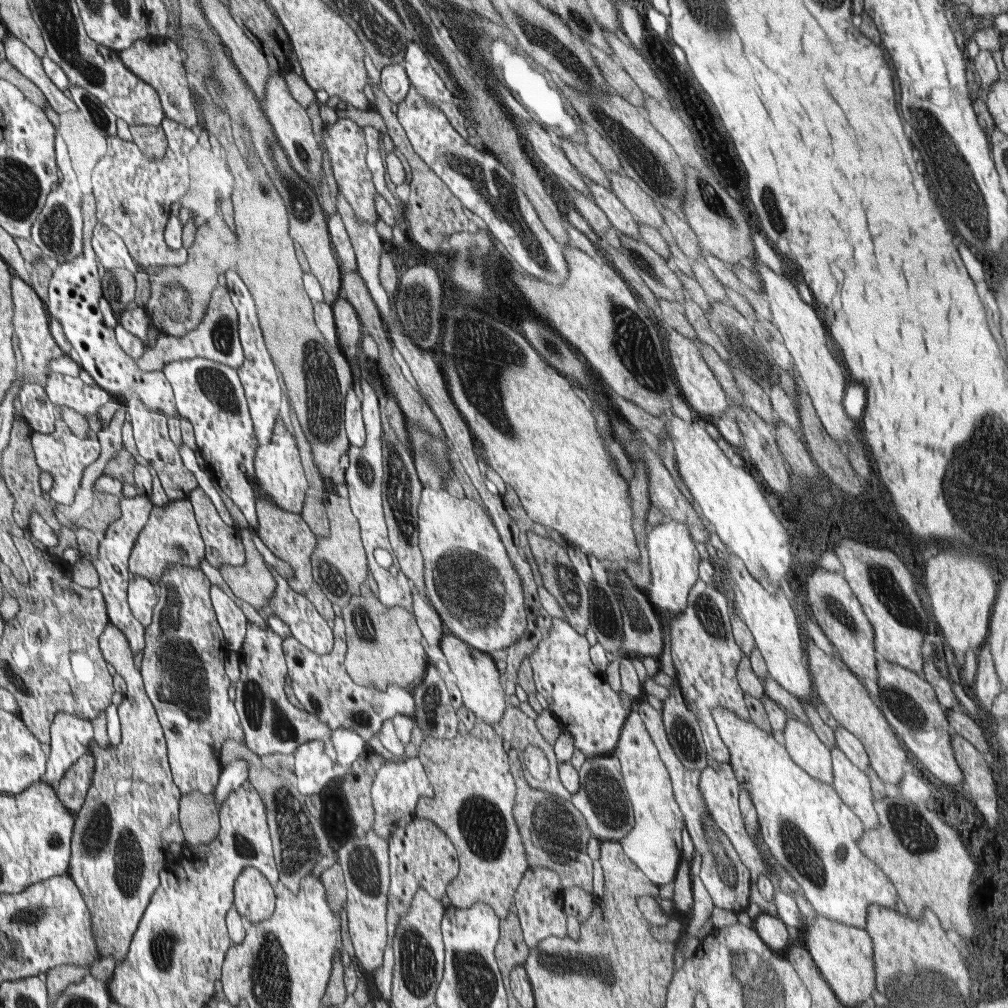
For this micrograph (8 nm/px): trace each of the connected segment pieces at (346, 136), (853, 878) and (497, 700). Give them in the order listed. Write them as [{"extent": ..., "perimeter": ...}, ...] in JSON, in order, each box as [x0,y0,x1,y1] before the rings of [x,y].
[{"extent":[318,114,378,226],"perimeter":[[[342,114],[340,119],[332,125],[324,124],[322,136],[318,142],[326,146],[330,168],[332,168],[340,192],[346,196],[348,204],[354,208],[354,214],[360,222],[375,226],[378,211],[376,210],[376,185],[372,182],[372,172],[366,166],[366,140],[360,126],[356,126],[347,114]]]},{"extent":[714,705,898,928],"perimeter":[[[718,705],[714,707],[714,720],[719,725],[721,738],[730,750],[729,765],[737,778],[741,790],[746,790],[754,802],[761,836],[777,860],[786,868],[803,895],[812,904],[818,915],[835,923],[851,927],[866,928],[866,913],[870,905],[888,907],[898,911],[898,894],[883,870],[858,849],[857,840],[863,834],[864,826],[855,813],[838,796],[833,785],[812,777],[799,767],[772,733],[762,730],[751,720],[742,719],[737,713]]]},{"extent":[440,631,506,726],"perimeter":[[[445,631],[444,635],[442,635],[440,648],[442,654],[448,660],[448,666],[451,670],[449,676],[457,683],[462,698],[464,698],[464,704],[474,712],[474,715],[482,719],[484,723],[490,724],[490,726],[494,726],[494,723],[498,723],[500,719],[505,718],[506,700],[504,700],[504,688],[500,684],[500,674],[498,674],[498,670],[494,666],[494,660],[488,654],[484,654],[484,652],[470,646],[448,631]]]}]

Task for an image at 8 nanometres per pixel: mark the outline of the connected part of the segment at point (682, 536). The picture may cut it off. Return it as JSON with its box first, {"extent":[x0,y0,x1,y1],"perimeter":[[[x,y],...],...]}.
{"extent":[645,519,700,614],"perimeter":[[[666,519],[660,525],[649,527],[645,547],[648,550],[648,562],[652,580],[648,587],[649,601],[653,608],[670,614],[680,613],[688,606],[689,594],[696,586],[700,556],[690,540],[690,530],[674,520]]]}

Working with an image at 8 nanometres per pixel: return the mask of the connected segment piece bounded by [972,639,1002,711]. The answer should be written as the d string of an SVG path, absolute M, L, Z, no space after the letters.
M988 639L981 645L977 652L976 682L972 684L978 704L988 711L994 702L994 698L1002 691L1000 676L996 674L996 664L992 660Z

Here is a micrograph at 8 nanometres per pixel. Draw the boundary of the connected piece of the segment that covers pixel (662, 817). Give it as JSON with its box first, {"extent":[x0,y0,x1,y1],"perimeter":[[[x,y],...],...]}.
{"extent":[615,710,686,885],"perimeter":[[[636,710],[630,713],[628,720],[625,720],[615,753],[621,762],[624,788],[635,817],[634,827],[619,841],[619,844],[654,885],[675,882],[679,863],[686,860],[686,836],[682,836],[685,821],[674,799],[668,769]]]}

